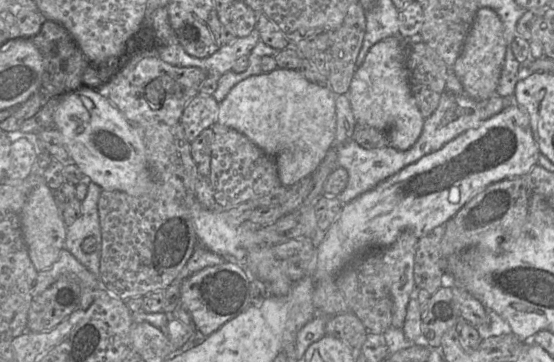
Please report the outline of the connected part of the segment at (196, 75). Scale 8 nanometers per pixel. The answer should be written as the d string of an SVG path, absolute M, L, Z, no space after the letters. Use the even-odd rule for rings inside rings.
M135 50L130 53L130 60L106 83L108 99L122 112L125 118L137 126L174 125L180 121L187 103L199 93L199 87L208 73L199 67L179 67L161 60L156 51Z

